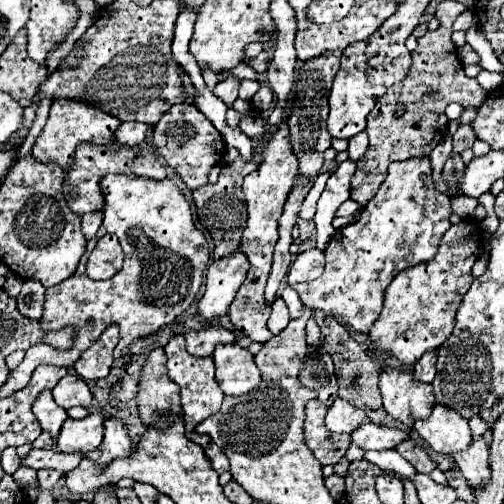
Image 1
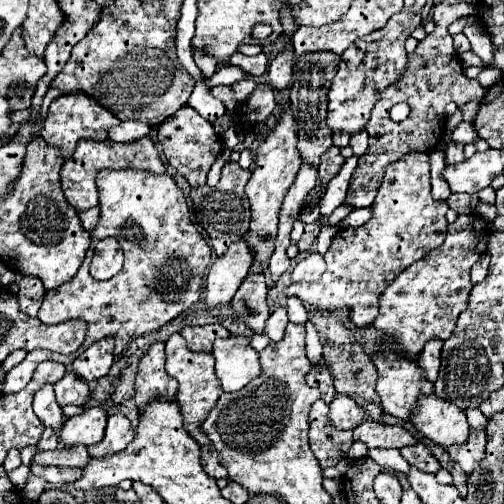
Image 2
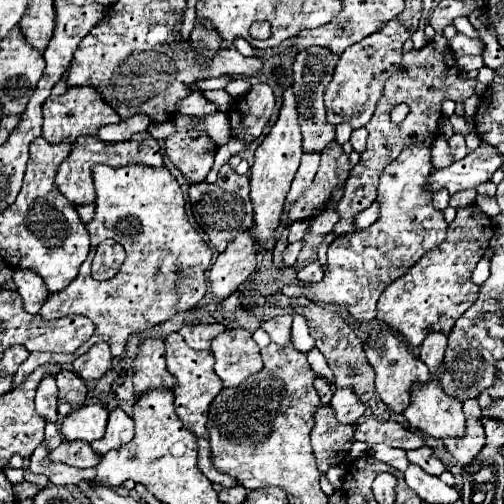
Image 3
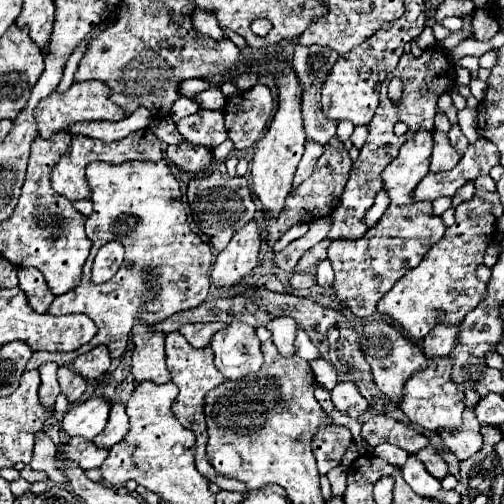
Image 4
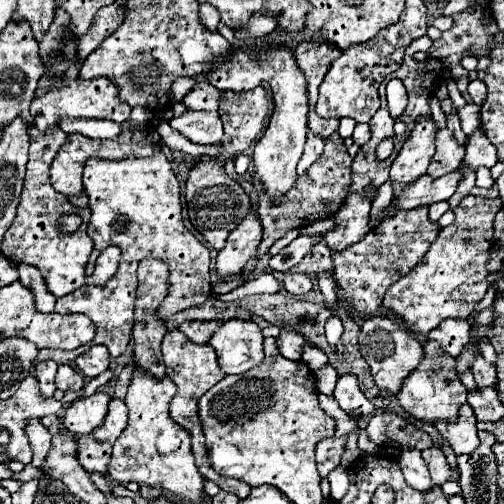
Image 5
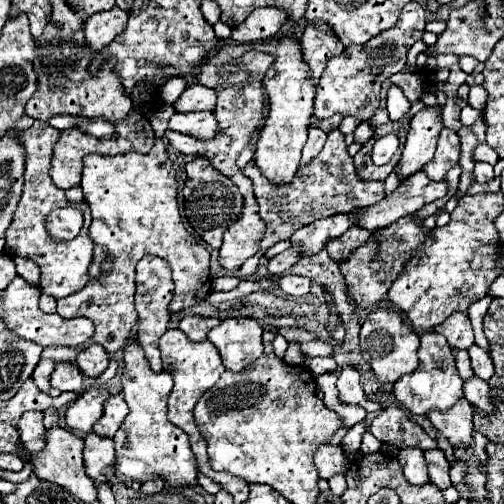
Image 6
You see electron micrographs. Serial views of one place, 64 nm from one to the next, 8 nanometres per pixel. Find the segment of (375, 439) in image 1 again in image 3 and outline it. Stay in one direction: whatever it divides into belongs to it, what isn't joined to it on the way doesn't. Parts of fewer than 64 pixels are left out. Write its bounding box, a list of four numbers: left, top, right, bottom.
[354,420,424,450]

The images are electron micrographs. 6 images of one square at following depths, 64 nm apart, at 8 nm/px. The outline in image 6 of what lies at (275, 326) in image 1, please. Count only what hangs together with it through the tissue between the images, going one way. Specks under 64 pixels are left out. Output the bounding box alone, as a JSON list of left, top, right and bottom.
[284,344,304,366]

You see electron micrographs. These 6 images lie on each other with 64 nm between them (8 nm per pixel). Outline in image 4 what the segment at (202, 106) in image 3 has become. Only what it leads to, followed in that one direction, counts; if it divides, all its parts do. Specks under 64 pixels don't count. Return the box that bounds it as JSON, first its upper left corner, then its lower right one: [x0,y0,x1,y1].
[172,96,202,120]

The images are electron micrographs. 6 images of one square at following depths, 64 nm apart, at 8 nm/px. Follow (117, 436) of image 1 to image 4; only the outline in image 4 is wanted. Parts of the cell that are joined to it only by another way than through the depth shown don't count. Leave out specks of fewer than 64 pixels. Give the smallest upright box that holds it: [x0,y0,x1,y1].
[92,404,130,448]

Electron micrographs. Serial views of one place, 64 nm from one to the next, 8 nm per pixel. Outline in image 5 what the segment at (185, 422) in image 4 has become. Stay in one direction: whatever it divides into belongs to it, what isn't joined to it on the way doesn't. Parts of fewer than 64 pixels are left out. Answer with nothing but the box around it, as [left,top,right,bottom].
[162,330,250,498]

